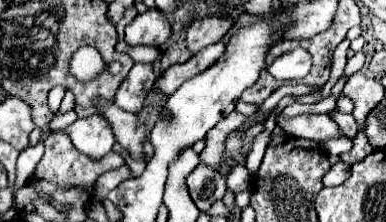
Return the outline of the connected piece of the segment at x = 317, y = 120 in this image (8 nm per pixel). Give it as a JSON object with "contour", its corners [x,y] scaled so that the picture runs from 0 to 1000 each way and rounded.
{"contour":[[[821,514],[821,523],[764,523],[764,532],[728,532],[718,523],[712,541],[749,613],[775,613],[775,622],[795,622],[795,631],[821,631],[821,640],[842,640],[852,622],[899,622],[894,604],[883,604],[878,568],[868,559],[868,541],[852,514]]]}

